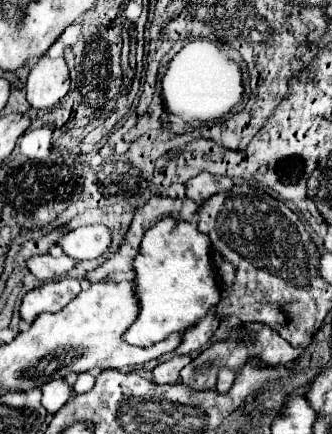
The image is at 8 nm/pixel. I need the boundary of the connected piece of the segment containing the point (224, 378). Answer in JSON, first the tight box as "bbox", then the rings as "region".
{"bbox":[217,370,235,394],"region":[[[221,370],[221,374],[217,376],[217,392],[225,394],[231,388],[233,380],[235,380],[235,374],[231,370]]]}

